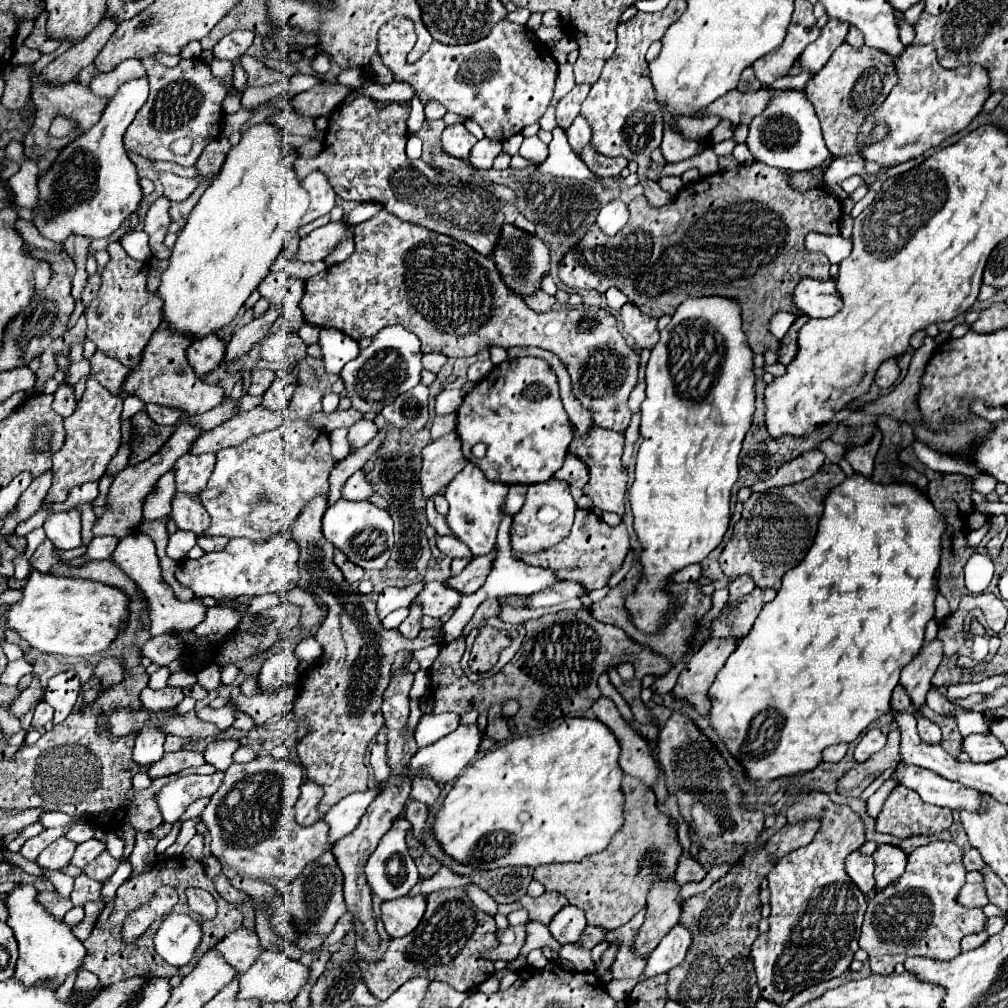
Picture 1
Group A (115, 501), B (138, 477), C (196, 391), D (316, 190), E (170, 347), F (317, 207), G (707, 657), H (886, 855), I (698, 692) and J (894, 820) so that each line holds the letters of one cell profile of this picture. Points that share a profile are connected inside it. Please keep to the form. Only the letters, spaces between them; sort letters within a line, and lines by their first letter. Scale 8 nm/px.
A B
C E
D F
G I
H
J

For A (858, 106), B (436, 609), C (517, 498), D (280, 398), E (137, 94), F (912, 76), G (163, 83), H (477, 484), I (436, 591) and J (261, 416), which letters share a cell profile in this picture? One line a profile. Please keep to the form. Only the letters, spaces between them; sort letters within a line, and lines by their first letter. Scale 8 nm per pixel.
A
B I
C
D
E
F
G
H
J

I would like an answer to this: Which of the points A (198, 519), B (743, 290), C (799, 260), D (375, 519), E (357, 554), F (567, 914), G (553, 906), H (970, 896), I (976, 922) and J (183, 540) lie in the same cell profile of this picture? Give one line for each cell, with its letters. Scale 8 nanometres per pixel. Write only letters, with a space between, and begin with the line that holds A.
A
B C
D E
F
G
H
I
J

